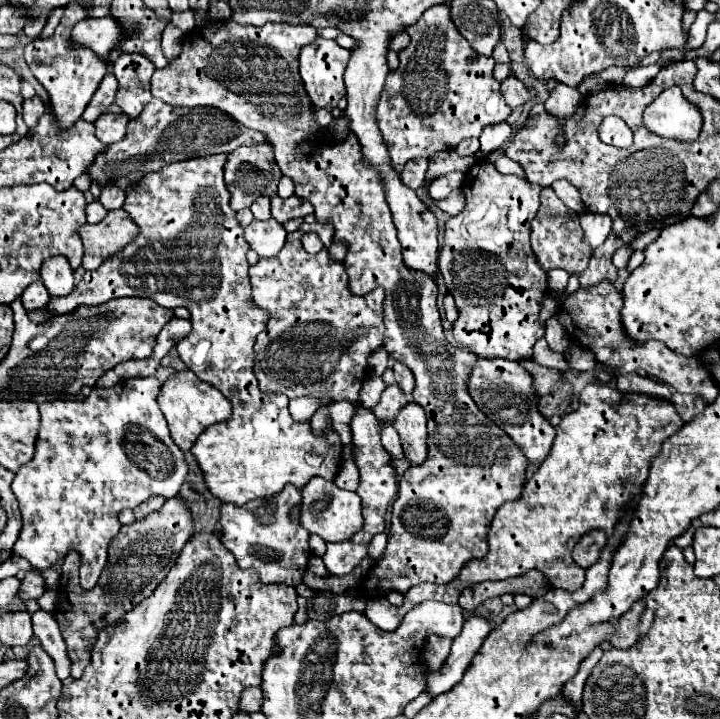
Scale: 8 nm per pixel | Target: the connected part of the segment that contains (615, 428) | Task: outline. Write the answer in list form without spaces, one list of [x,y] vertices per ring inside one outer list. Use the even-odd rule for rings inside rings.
[[[589,383],[579,395],[579,407],[561,417],[561,423],[557,425],[555,443],[547,459],[535,471],[533,479],[529,479],[523,485],[521,497],[517,501],[507,501],[505,505],[497,509],[489,527],[489,535],[487,535],[489,553],[483,559],[473,559],[467,565],[463,565],[457,579],[453,579],[447,585],[421,583],[421,585],[411,587],[405,593],[405,601],[401,607],[391,605],[385,597],[373,597],[367,601],[365,615],[377,627],[385,631],[393,631],[401,623],[401,617],[421,601],[435,599],[443,603],[457,603],[465,587],[471,587],[481,581],[501,581],[501,579],[517,577],[517,575],[523,575],[527,569],[541,569],[553,587],[559,587],[565,591],[577,591],[585,581],[585,569],[571,561],[573,545],[581,539],[583,533],[591,529],[613,531],[615,523],[619,521],[621,511],[629,503],[635,503],[637,495],[641,493],[641,485],[647,479],[651,461],[659,455],[663,441],[671,437],[673,433],[677,433],[681,425],[683,421],[679,419],[675,407],[665,399],[657,399],[657,397],[641,395],[641,393],[627,393],[623,395],[623,399],[620,399],[620,392],[612,390],[605,383]],[[612,397],[618,398],[619,401],[610,403]]]

